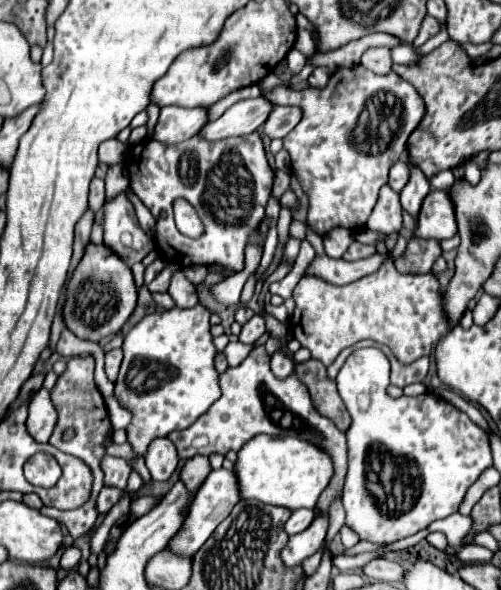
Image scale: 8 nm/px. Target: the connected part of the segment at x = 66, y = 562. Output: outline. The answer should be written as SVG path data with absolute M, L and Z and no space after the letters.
M72 546L72 548L68 548L68 550L62 554L60 567L64 570L70 570L70 568L74 568L78 562L80 562L80 550L78 550L76 546Z

